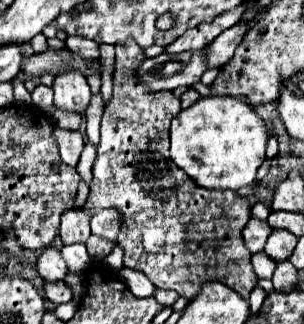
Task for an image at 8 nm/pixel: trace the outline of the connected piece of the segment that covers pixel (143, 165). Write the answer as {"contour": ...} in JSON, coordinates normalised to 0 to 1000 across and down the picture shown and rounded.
{"contour":[[[418,117],[378,136],[378,241],[372,241],[372,302],[345,327],[332,370],[332,438],[319,451],[319,494],[306,506],[306,562],[286,611],[286,642],[319,654],[326,642],[372,636],[398,654],[398,722],[385,753],[405,765],[405,815],[418,827],[470,833],[516,889],[563,889],[589,914],[635,926],[661,883],[694,864],[720,864],[740,883],[786,901],[806,926],[819,901],[845,883],[845,852],[826,821],[826,778],[813,772],[793,710],[819,685],[819,617],[760,586],[681,586],[628,562],[615,537],[569,506],[556,481],[556,383],[595,346],[589,309],[549,284],[484,284],[451,265],[438,216],[464,191],[470,154]]]}

